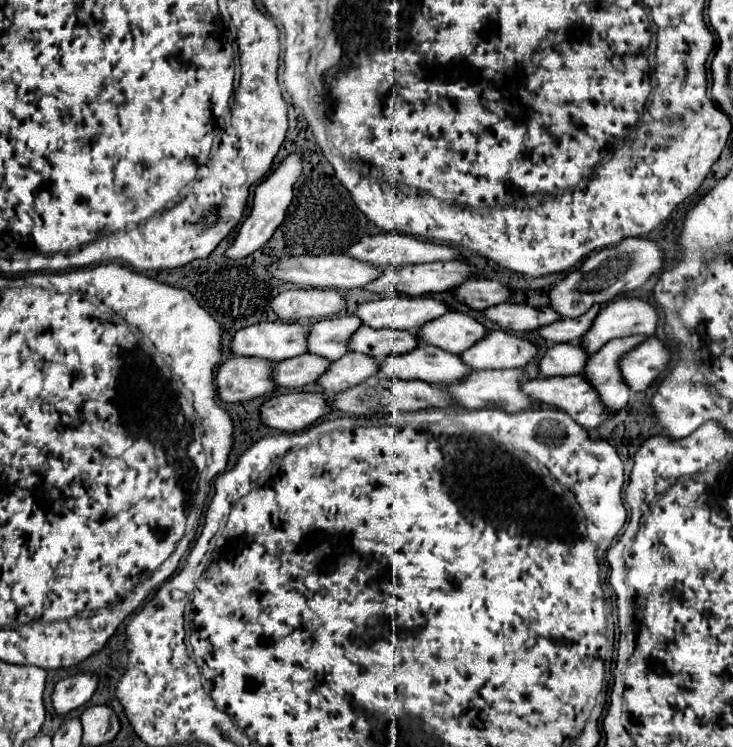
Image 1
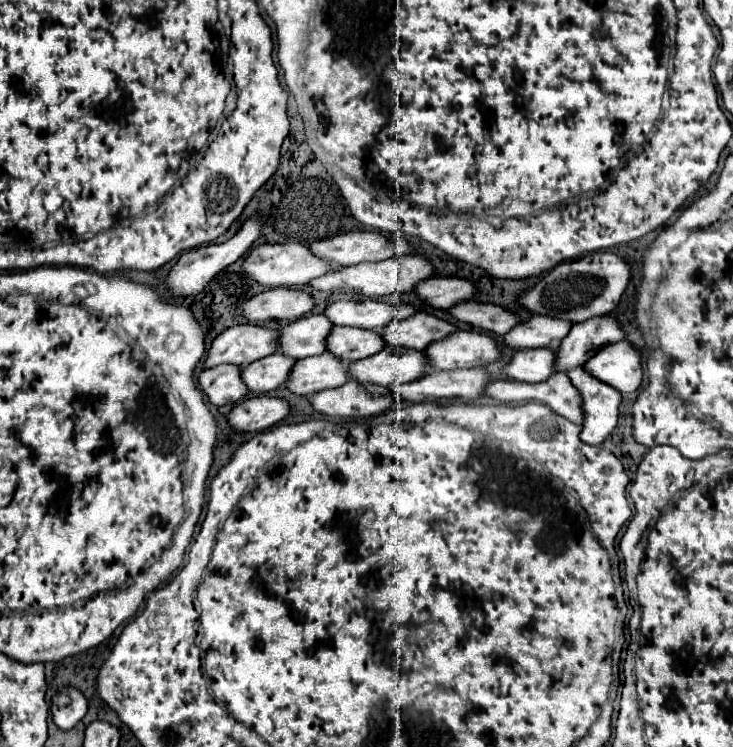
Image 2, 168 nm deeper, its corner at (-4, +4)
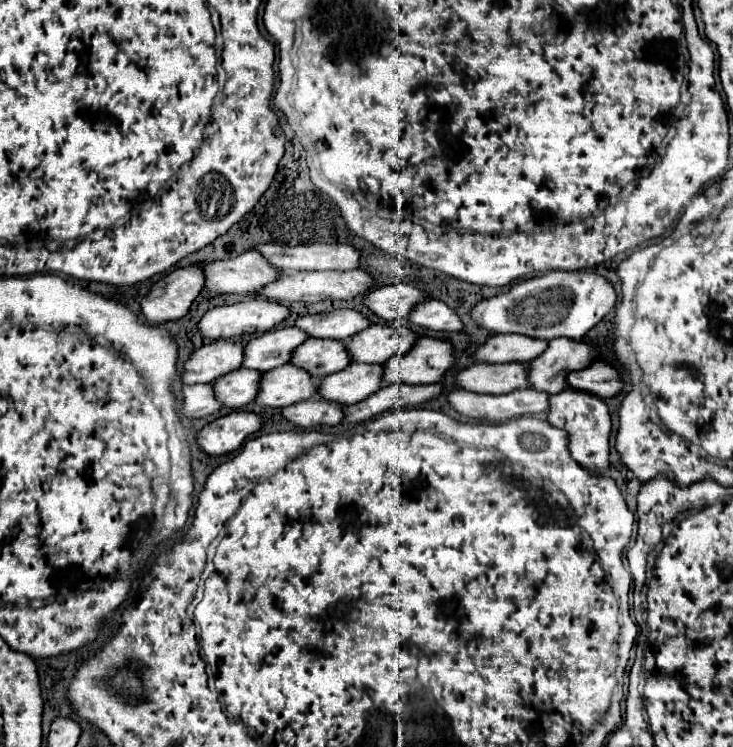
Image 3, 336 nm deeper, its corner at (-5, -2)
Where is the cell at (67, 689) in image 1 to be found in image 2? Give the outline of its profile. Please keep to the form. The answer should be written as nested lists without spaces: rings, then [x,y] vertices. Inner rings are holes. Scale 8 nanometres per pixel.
[[[66,687],[52,697],[52,717],[60,729],[72,729],[88,711],[88,699],[76,687]]]

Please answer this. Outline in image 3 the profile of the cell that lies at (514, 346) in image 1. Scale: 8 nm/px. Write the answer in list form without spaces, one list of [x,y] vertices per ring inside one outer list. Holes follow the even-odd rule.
[[[421,337],[415,341],[411,351],[405,355],[395,355],[383,363],[385,383],[437,383],[449,367],[453,367],[455,355],[449,341],[439,341],[433,337]]]

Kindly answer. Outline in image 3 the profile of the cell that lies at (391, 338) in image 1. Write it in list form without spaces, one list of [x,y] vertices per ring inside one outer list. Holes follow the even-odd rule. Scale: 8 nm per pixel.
[[[307,339],[293,351],[291,365],[305,369],[311,377],[325,377],[345,369],[351,361],[341,341],[333,339]]]

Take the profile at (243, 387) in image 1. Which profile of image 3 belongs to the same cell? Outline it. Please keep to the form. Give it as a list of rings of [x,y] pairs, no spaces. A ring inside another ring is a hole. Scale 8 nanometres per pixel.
[[[187,385],[183,387],[183,407],[181,415],[189,419],[199,419],[221,409],[221,403],[213,395],[211,385]]]

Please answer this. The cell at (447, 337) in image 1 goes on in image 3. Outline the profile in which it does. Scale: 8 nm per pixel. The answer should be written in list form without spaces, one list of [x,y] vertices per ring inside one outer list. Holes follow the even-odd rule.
[[[369,325],[365,331],[359,331],[351,339],[345,341],[345,349],[353,363],[385,363],[385,359],[393,355],[401,355],[409,351],[415,343],[417,335],[407,331],[403,339],[389,325]]]

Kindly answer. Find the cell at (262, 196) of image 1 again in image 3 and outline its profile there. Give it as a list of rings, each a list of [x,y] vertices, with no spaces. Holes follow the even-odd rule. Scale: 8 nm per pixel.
[[[201,265],[175,269],[159,279],[141,301],[141,313],[149,325],[159,325],[183,317],[193,299],[203,289],[205,275]]]

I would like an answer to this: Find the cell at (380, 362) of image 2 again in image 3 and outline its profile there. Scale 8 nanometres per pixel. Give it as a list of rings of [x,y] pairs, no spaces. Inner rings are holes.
[[[351,363],[343,371],[323,377],[317,385],[317,395],[339,405],[353,405],[367,399],[367,395],[371,395],[379,387],[381,365]]]

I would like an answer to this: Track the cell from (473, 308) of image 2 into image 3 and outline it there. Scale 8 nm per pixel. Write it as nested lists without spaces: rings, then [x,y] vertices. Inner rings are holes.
[[[427,299],[417,307],[413,307],[407,321],[429,331],[461,331],[463,329],[459,315],[449,305],[435,299]]]

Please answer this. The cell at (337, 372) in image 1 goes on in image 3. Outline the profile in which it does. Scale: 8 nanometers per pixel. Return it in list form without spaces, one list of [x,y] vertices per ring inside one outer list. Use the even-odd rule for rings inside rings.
[[[287,363],[261,375],[255,403],[263,407],[287,407],[291,403],[305,401],[315,393],[317,393],[315,379],[309,377],[299,367]]]

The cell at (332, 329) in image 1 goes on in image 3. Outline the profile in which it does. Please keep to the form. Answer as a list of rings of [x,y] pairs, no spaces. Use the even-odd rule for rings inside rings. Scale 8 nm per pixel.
[[[283,327],[277,331],[267,331],[243,347],[243,363],[245,369],[269,371],[273,367],[285,365],[291,357],[291,351],[307,339],[303,331],[297,327]]]

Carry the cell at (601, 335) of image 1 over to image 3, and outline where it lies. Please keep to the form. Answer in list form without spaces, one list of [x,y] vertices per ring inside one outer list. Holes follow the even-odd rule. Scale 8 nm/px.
[[[565,337],[553,339],[549,341],[547,349],[529,363],[529,389],[555,395],[567,387],[565,377],[569,371],[589,367],[595,357],[597,351],[583,341],[571,341]]]

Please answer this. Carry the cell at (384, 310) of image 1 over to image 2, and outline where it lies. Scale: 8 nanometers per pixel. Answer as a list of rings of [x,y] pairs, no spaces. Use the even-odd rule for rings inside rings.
[[[362,299],[362,301],[336,301],[326,307],[324,315],[334,325],[348,325],[348,327],[362,327],[362,329],[384,329],[392,317],[410,317],[416,313],[414,305],[390,305],[376,299]]]

